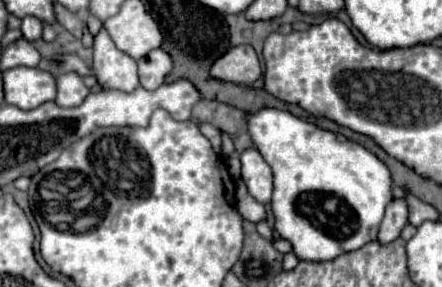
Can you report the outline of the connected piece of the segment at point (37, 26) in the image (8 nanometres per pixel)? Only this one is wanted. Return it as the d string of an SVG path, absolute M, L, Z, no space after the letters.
M25 17L23 23L21 23L21 31L23 31L23 37L27 41L35 41L41 37L41 21L37 17Z

